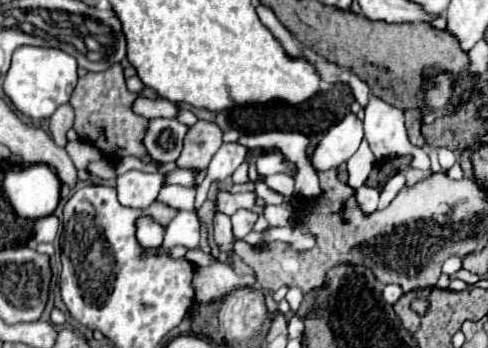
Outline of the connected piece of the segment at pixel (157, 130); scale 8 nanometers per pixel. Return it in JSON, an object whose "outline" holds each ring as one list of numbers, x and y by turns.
{"outline":[[148,119,142,145,152,161,176,161,182,151,182,139,188,127,176,119]]}

